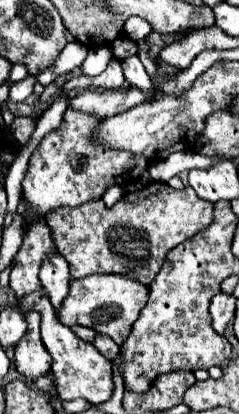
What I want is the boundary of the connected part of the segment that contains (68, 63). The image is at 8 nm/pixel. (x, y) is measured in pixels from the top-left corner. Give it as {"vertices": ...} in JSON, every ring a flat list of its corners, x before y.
{"vertices":[[73,40,73,42,67,42,67,46,65,46,65,48,61,50,61,54,57,56,57,60,55,60,49,68,45,68,45,70,41,72,41,74,45,74,45,86,51,84,51,82,55,82,57,76,79,68,81,62,85,60,87,52,89,52,89,48,87,48,85,44,75,42,75,40]]}

